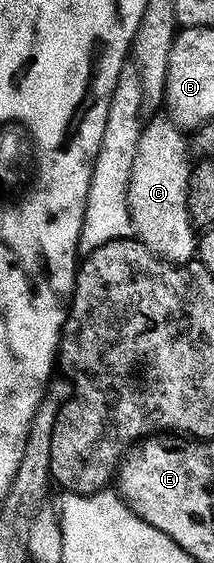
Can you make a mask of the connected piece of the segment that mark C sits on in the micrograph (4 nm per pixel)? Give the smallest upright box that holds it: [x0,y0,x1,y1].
[129,115,198,263]

